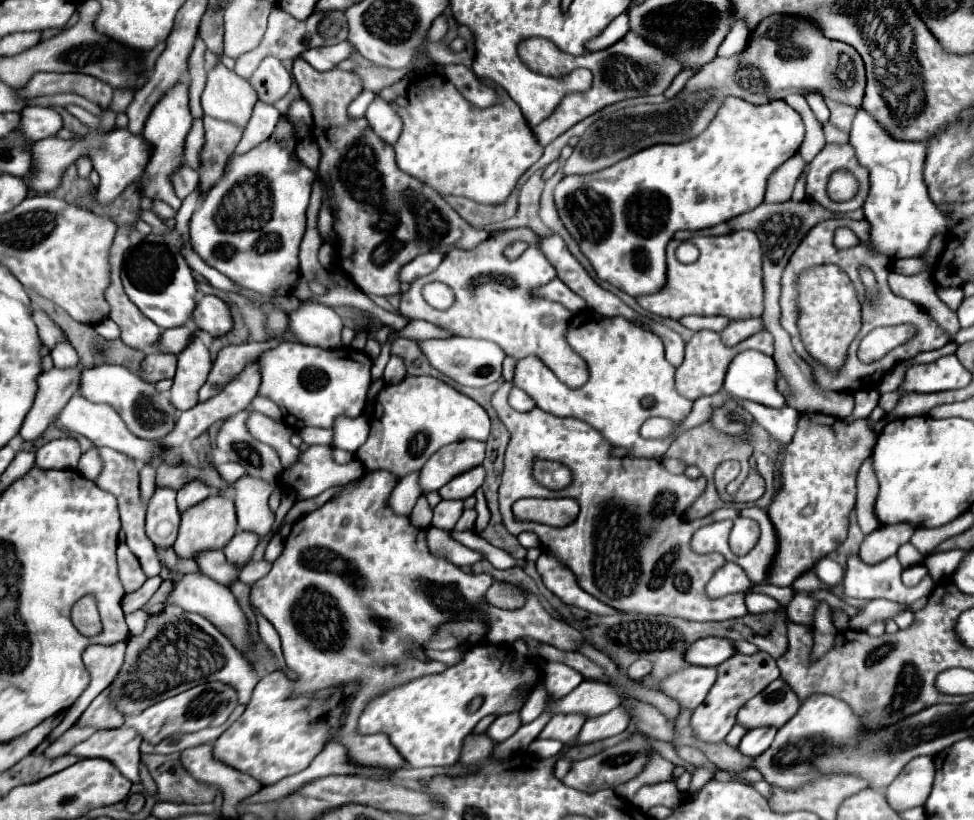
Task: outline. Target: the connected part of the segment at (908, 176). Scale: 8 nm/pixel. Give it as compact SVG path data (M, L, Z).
M858 110L852 130L850 146L856 150L858 162L870 174L870 192L864 202L864 216L872 226L872 246L892 258L912 258L928 248L930 238L936 232L948 232L956 222L944 218L928 196L924 182L924 142L898 142L880 128L880 124Z

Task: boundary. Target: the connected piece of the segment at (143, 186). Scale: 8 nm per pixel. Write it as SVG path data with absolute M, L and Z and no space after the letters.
M178 82L174 84L160 100L158 104L152 108L146 124L144 124L144 138L150 140L150 144L154 144L154 156L150 158L150 168L146 168L146 176L142 176L140 182L140 190L148 196L148 198L160 198L164 202L168 202L174 210L180 210L182 200L174 194L172 182L170 182L170 174L182 164L182 146L184 146L184 138L192 126L192 116L190 116L190 96L188 96L188 84Z

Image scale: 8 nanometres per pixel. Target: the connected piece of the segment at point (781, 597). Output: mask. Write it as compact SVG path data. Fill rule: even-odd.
M768 584L754 586L747 590L745 594L749 594L754 591L759 591L771 596L782 606L787 606L794 596L794 590L791 587L778 587Z

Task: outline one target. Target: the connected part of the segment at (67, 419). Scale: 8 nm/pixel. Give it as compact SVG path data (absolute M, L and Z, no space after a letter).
M70 398L70 402L66 404L66 408L60 412L60 422L70 430L70 432L78 432L82 436L86 436L94 446L102 448L112 448L112 450L118 450L122 454L126 454L128 458L134 458L136 464L142 464L142 466L148 466L148 464L154 464L154 462L166 462L168 466L180 466L184 460L182 460L182 454L172 450L172 448L164 448L162 444L158 444L156 440L142 440L134 434L128 432L126 424L122 422L122 418L118 416L118 412L114 412L114 408L106 406L106 404L94 404L86 398Z

